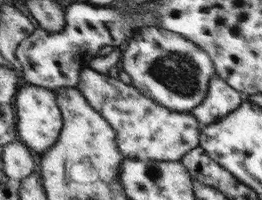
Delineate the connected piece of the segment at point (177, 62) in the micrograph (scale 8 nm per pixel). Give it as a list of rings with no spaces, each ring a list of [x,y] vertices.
[[[141,26],[127,39],[127,49],[123,51],[119,66],[131,77],[131,86],[137,88],[141,95],[176,112],[190,112],[199,106],[208,97],[209,83],[216,74],[216,67],[208,52],[183,35],[157,26]]]

